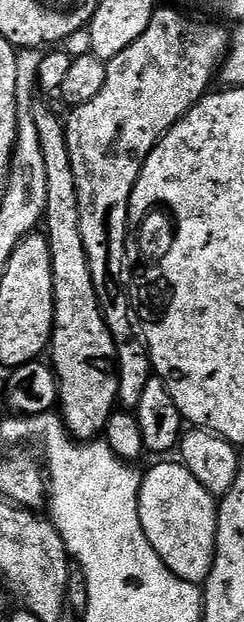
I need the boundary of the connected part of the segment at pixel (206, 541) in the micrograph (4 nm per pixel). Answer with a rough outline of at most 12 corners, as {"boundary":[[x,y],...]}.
{"boundary":[[182,461],[147,472],[141,522],[181,580],[206,583],[219,506]]}

